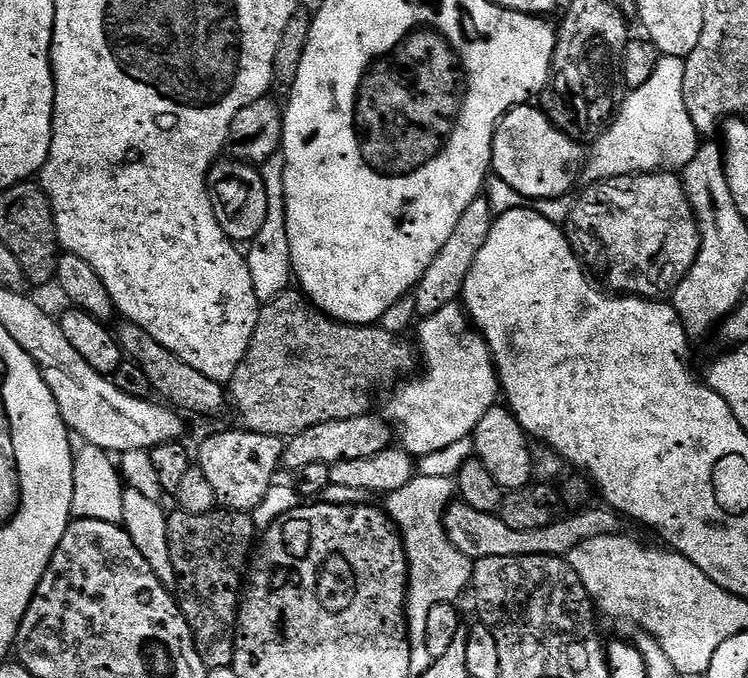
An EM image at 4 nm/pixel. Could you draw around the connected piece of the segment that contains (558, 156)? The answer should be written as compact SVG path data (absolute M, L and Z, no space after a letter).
M531 103L522 104L519 108L512 108L500 119L496 127L494 142L492 143L491 171L508 188L513 188L520 196L525 196L525 201L556 200L564 196L576 183L581 183L582 173L586 167L586 152L573 137L567 136L552 124L547 111L532 108Z

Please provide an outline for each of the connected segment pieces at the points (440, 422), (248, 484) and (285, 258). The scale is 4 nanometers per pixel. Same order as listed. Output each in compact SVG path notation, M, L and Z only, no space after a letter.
M459 303L444 306L430 316L423 317L415 329L420 352L424 355L424 373L417 380L405 379L400 389L384 404L383 419L387 420L398 437L399 447L413 458L429 456L434 450L446 450L450 442L471 437L472 431L482 422L486 410L497 407L502 389L488 341L474 327L467 311Z
M239 430L240 432L216 432L208 436L200 444L200 460L198 467L206 479L210 481L210 487L216 495L216 503L221 509L232 514L245 514L252 512L268 496L272 488L272 479L276 476L276 467L281 467L284 458L285 441L278 436L263 436L257 432Z
M279 155L263 161L264 185L268 191L268 217L258 230L258 234L250 242L252 249L247 249L246 259L250 270L250 282L254 282L256 303L267 306L277 300L283 292L289 291L293 283L294 273L290 258L290 242L286 234L286 210L284 209L284 162Z

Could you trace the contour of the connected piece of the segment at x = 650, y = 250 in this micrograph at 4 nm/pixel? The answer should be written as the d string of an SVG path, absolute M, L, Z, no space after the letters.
M640 173L619 176L613 180L592 182L587 187L588 189L581 194L580 201L577 202L576 209L572 212L572 229L569 227L566 232L568 239L572 242L572 247L576 249L581 261L586 265L587 271L595 274L601 268L601 278L609 284L607 287L616 294L635 294L641 298L664 298L672 294L694 266L698 253L698 232L689 214L690 208L686 203L685 195L678 187L677 177L673 173Z

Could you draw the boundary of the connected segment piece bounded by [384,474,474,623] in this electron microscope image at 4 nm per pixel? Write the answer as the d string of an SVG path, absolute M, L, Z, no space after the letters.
M418 474L406 486L402 486L402 489L385 497L385 512L404 537L408 558L406 618L413 618L418 614L428 623L434 606L455 603L455 599L473 583L474 562L454 546L448 534L447 523L444 524L446 508L455 496L455 481L451 477L433 478Z

